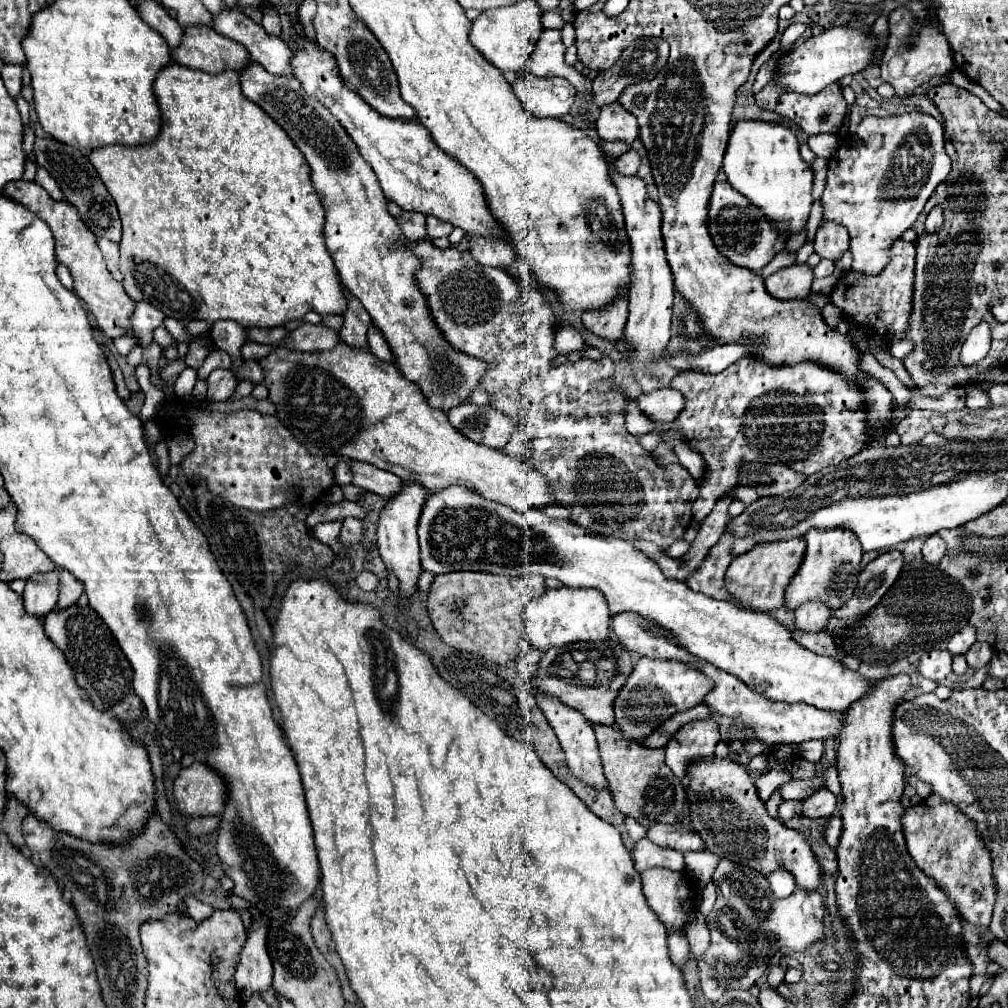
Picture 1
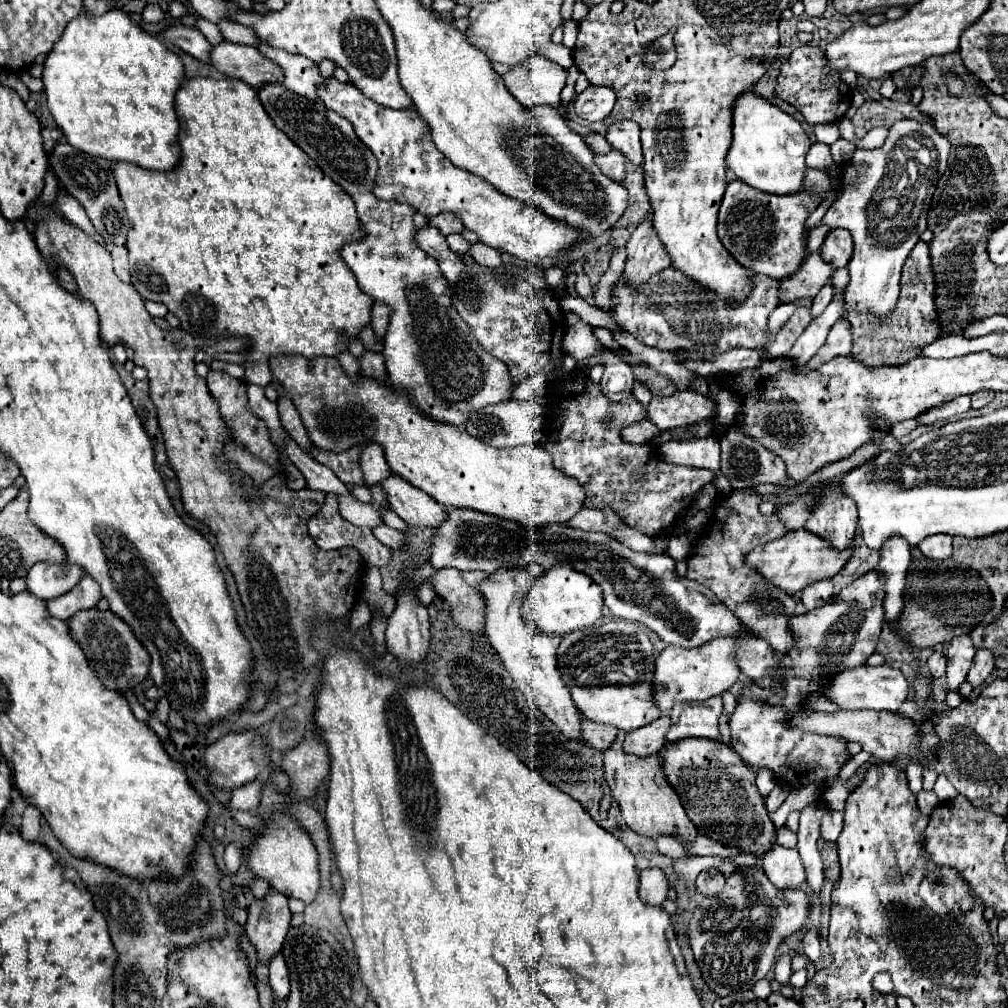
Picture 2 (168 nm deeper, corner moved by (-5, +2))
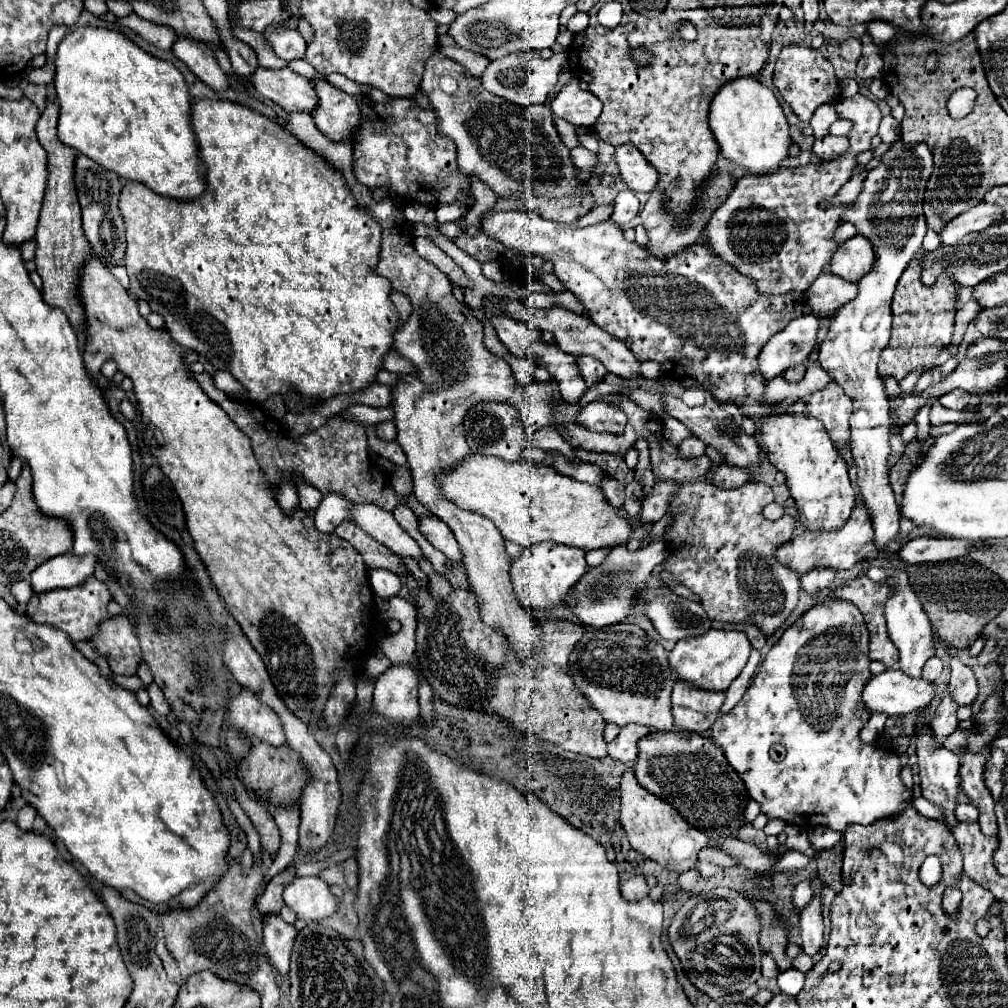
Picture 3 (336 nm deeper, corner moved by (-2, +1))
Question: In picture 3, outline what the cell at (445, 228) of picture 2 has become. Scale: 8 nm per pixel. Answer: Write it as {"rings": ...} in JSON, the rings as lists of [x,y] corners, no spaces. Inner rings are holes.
{"rings":[[[448,203],[448,205],[440,205],[436,209],[436,221],[438,225],[444,225],[444,223],[452,223],[452,221],[458,221],[462,215],[466,213],[466,207],[462,203]]]}

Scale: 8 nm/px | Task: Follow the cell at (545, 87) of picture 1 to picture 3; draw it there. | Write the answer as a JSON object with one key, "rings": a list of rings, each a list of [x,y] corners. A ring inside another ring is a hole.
{"rings":[[[512,53],[508,57],[490,61],[490,65],[486,67],[486,71],[482,73],[482,87],[502,99],[508,99],[512,103],[518,105],[536,105],[536,103],[544,103],[548,99],[548,93],[556,87],[558,83],[558,75],[562,69],[562,63],[566,63],[566,53],[554,53],[550,59],[542,59],[542,57],[534,57],[534,59],[524,59],[518,53]]]}

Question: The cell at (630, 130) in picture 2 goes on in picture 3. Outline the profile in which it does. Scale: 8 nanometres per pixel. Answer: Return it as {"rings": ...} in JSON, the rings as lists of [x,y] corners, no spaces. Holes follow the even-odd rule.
{"rings":[[[622,143],[616,147],[614,159],[620,169],[620,177],[626,181],[628,189],[632,191],[646,191],[650,193],[658,181],[656,169],[644,161],[644,155],[636,149],[636,145]]]}

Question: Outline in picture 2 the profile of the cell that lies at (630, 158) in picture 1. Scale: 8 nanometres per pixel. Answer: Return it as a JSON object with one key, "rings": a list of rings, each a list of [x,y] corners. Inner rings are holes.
{"rings":[[[611,150],[607,154],[595,154],[595,164],[615,182],[621,182],[625,176],[625,156],[617,150]]]}

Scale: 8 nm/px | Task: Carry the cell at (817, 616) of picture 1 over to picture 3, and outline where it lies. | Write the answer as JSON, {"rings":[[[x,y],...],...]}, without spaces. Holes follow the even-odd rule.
{"rings":[[[814,569],[810,573],[806,573],[804,577],[800,577],[800,585],[808,595],[816,595],[820,591],[824,591],[828,585],[832,585],[834,581],[834,571],[832,569]]]}

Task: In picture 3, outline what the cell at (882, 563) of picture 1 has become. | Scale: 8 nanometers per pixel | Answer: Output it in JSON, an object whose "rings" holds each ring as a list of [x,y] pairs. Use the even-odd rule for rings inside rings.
{"rings":[[[826,599],[820,605],[814,605],[812,609],[808,609],[806,613],[802,613],[796,623],[792,623],[782,637],[778,639],[778,643],[774,643],[774,647],[768,651],[764,663],[758,667],[756,675],[752,677],[750,687],[746,689],[742,701],[728,713],[716,719],[716,723],[712,725],[712,739],[714,743],[720,745],[720,749],[724,749],[724,755],[728,759],[728,763],[740,773],[742,781],[746,783],[748,795],[758,801],[762,805],[762,813],[766,813],[770,819],[784,819],[786,823],[792,825],[800,825],[800,827],[816,827],[816,825],[824,825],[836,831],[844,831],[850,823],[860,823],[860,825],[870,825],[872,821],[890,817],[900,813],[900,807],[904,807],[910,799],[912,799],[912,791],[906,789],[900,781],[900,761],[894,753],[894,749],[878,749],[876,743],[872,745],[864,745],[858,739],[858,731],[862,729],[862,725],[868,721],[870,711],[864,709],[864,705],[860,705],[860,685],[864,685],[864,681],[868,681],[870,677],[870,657],[868,657],[868,629],[866,629],[866,621],[864,615],[858,611],[856,605],[852,605],[850,601],[842,601],[842,599]],[[772,745],[784,745],[786,747],[786,757],[784,761],[772,761],[770,757],[770,749]]]}

